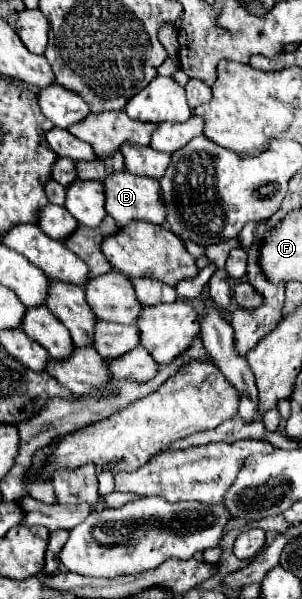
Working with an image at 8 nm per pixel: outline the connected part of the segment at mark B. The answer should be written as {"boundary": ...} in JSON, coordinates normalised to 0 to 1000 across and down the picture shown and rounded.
{"boundary":[[[371,287],[344,301],[351,314],[351,354],[397,374],[424,377],[430,371],[483,367],[497,374],[543,374],[543,337],[530,321],[530,304],[483,294],[450,294],[430,287]]]}

